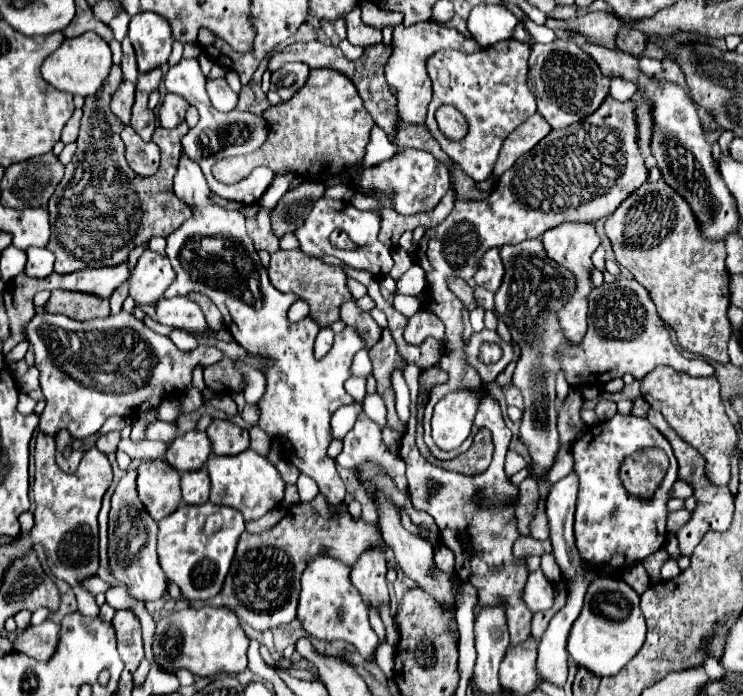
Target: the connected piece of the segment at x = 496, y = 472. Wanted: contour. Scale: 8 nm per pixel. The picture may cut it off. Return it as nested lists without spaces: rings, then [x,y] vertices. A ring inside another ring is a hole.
[[[406,366],[404,368],[404,380],[406,380],[408,388],[410,388],[412,404],[410,404],[408,428],[406,428],[406,434],[402,438],[400,456],[406,462],[406,478],[408,478],[410,500],[414,504],[414,508],[428,512],[436,520],[436,524],[440,528],[442,544],[448,546],[450,550],[454,550],[454,554],[456,554],[456,576],[462,582],[470,582],[470,584],[476,586],[476,590],[478,590],[476,612],[478,612],[480,606],[496,604],[500,598],[504,598],[506,604],[508,604],[506,614],[508,614],[510,642],[512,644],[524,642],[528,638],[528,634],[530,634],[532,612],[526,608],[526,604],[522,604],[520,592],[524,588],[528,570],[524,566],[524,560],[516,560],[512,556],[512,544],[518,538],[518,532],[516,532],[516,520],[514,520],[514,514],[512,514],[512,508],[510,508],[508,500],[516,498],[518,490],[516,490],[516,486],[510,484],[510,480],[508,480],[508,476],[504,472],[504,456],[508,452],[508,444],[510,444],[512,434],[510,434],[508,426],[502,420],[502,414],[500,414],[500,408],[498,408],[496,400],[492,400],[490,396],[484,396],[484,400],[482,400],[482,404],[478,408],[476,422],[473,422],[471,434],[458,449],[468,449],[477,431],[480,428],[488,428],[492,432],[492,436],[494,436],[494,448],[496,448],[492,464],[488,466],[486,472],[476,474],[476,476],[442,476],[442,470],[432,466],[428,460],[424,460],[424,456],[418,452],[418,448],[414,444],[414,398],[418,396],[418,374],[420,374],[418,366]],[[430,480],[438,482],[438,490],[430,492],[430,488],[428,488]],[[478,488],[482,490],[482,498],[494,498],[496,500],[496,504],[492,508],[482,510],[478,504],[470,502],[470,498],[474,496],[474,492]],[[500,496],[504,496],[506,500],[498,500]],[[456,542],[460,542],[460,546],[468,552],[468,556],[474,554],[470,564],[462,564],[462,556],[458,556],[460,550],[456,550]],[[474,572],[482,572],[484,578],[482,580],[470,580],[474,576]]]

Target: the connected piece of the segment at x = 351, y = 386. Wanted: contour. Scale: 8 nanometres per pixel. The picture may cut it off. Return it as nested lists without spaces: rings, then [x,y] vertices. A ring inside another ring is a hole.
[[[351,376],[344,384],[346,391],[355,401],[362,401],[366,395],[366,378],[360,379]]]

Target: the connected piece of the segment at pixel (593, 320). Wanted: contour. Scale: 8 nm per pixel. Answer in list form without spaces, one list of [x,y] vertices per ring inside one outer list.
[[[616,278],[612,284],[594,288],[588,300],[588,332],[584,340],[558,350],[558,362],[572,388],[586,386],[582,382],[600,382],[602,386],[614,378],[622,378],[626,372],[640,380],[656,366],[672,366],[690,376],[714,376],[712,364],[706,360],[688,360],[674,348],[650,294],[636,280]]]

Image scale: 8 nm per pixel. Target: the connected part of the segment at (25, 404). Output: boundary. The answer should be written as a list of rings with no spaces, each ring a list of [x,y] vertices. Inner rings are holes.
[[[20,392],[17,404],[17,410],[24,415],[29,415],[34,412],[36,402],[28,395]]]

